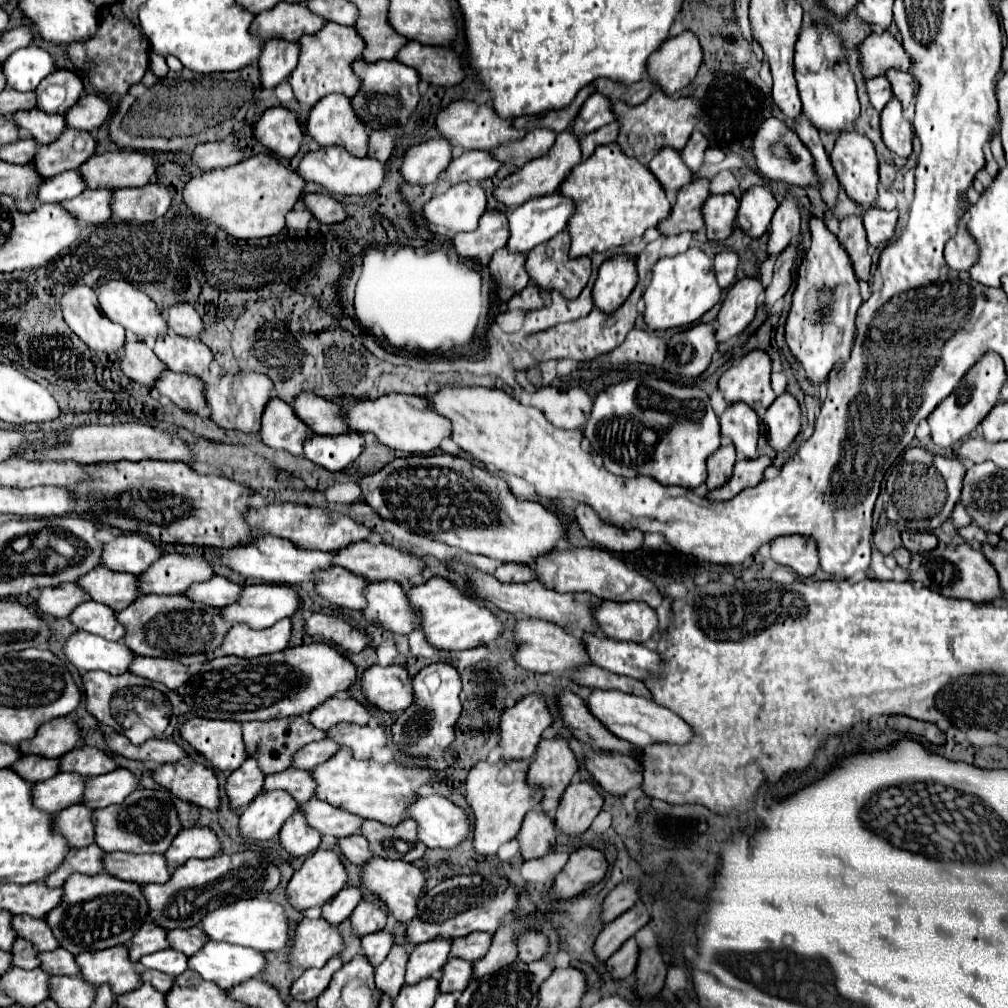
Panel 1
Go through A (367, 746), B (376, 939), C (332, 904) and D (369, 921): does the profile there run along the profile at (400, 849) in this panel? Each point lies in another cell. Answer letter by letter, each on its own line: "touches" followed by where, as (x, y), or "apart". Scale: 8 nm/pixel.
A: apart
B: apart
C: apart
D: apart

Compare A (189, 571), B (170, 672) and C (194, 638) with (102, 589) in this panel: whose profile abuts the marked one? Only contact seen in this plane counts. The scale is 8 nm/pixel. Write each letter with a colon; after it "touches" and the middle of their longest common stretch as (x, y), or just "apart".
A: touches (138, 585)
B: apart
C: touches (128, 604)

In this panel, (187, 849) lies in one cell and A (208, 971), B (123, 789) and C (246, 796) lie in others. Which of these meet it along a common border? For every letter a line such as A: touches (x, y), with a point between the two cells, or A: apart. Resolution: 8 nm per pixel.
A: apart
B: apart
C: apart

